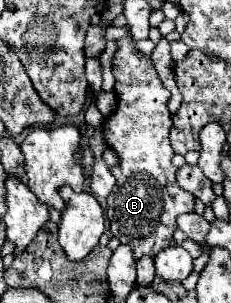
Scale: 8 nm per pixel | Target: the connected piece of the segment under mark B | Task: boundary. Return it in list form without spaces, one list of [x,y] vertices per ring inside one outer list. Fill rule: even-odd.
[[[131,38],[117,40],[117,52],[113,58],[113,76],[115,76],[115,96],[117,96],[117,106],[113,114],[105,120],[105,142],[109,148],[113,148],[119,156],[119,166],[111,168],[113,176],[117,178],[117,186],[111,190],[107,196],[107,218],[111,224],[111,234],[121,240],[121,244],[133,246],[133,256],[135,260],[141,258],[143,254],[155,256],[159,250],[169,248],[175,244],[173,232],[177,230],[175,218],[181,212],[193,212],[193,194],[179,188],[175,180],[177,168],[173,166],[173,148],[169,144],[169,130],[171,130],[171,114],[167,110],[167,100],[169,100],[169,90],[163,88],[153,62],[149,56],[143,56]]]

